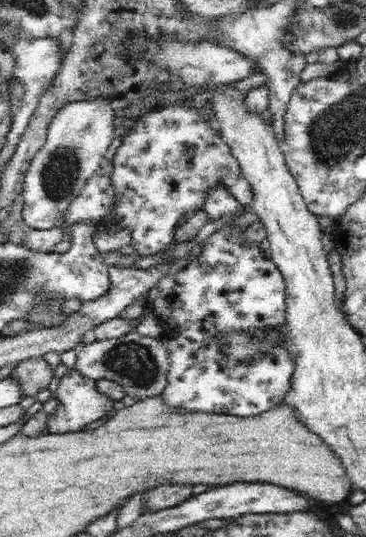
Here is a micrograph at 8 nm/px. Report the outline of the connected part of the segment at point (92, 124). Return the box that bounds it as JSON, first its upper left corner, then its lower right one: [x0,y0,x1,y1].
[22,101,113,229]

